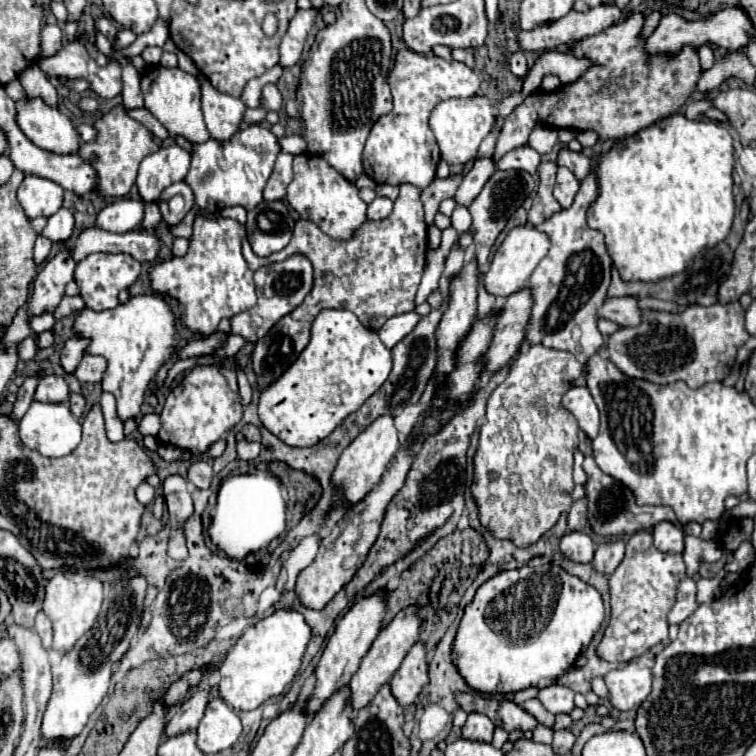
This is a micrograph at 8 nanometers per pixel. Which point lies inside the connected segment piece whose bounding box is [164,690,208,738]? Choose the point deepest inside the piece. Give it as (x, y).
(186, 718)

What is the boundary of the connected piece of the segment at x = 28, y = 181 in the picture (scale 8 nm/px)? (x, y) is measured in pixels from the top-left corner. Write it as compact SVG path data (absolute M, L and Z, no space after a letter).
M26 176L18 188L18 202L28 218L52 216L64 200L64 188L40 176Z

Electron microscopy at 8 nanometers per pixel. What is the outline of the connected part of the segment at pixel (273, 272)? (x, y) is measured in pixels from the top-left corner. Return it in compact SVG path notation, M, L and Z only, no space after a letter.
M294 254L290 258L286 258L284 262L278 264L270 264L264 268L258 268L254 272L254 282L256 282L256 292L258 292L258 302L256 306L232 316L232 334L240 334L244 336L248 342L258 342L260 338L266 336L266 332L286 314L290 314L302 300L304 296L312 290L312 264L308 262L308 258Z

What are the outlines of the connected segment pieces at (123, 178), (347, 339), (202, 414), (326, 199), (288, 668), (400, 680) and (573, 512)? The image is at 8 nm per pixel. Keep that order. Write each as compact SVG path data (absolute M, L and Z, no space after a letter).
M114 106L108 114L100 116L94 122L94 128L96 128L96 140L94 142L82 142L78 148L78 156L82 160L86 160L96 170L96 178L98 178L96 194L98 196L122 198L134 186L138 164L146 156L154 154L158 150L158 144L152 140L152 132L146 126L142 126L140 122L136 122L134 118L130 118L126 114L124 106Z
M322 310L312 322L308 346L278 380L262 390L258 404L260 420L264 428L268 428L288 446L314 446L316 442L324 440L346 416L356 412L386 382L390 370L390 350L382 344L376 330L362 326L360 320L348 310Z
M194 366L164 402L158 440L186 448L192 454L204 454L226 430L240 422L242 410L234 374L228 376L220 366Z
M314 154L294 156L294 180L288 184L288 204L300 214L300 218L316 222L320 230L336 240L350 238L360 224L366 222L366 202L358 196L358 188L342 174L332 170L324 158Z
M276 610L268 618L252 624L228 650L218 672L218 692L234 710L254 710L272 696L282 694L292 684L302 664L302 654L310 640L308 624L296 610Z
M418 640L410 652L406 654L402 666L392 676L392 694L402 706L408 706L416 700L422 688L430 682L428 680L428 664L426 664L426 648Z
M586 498L576 500L568 512L568 530L584 530L586 528Z

